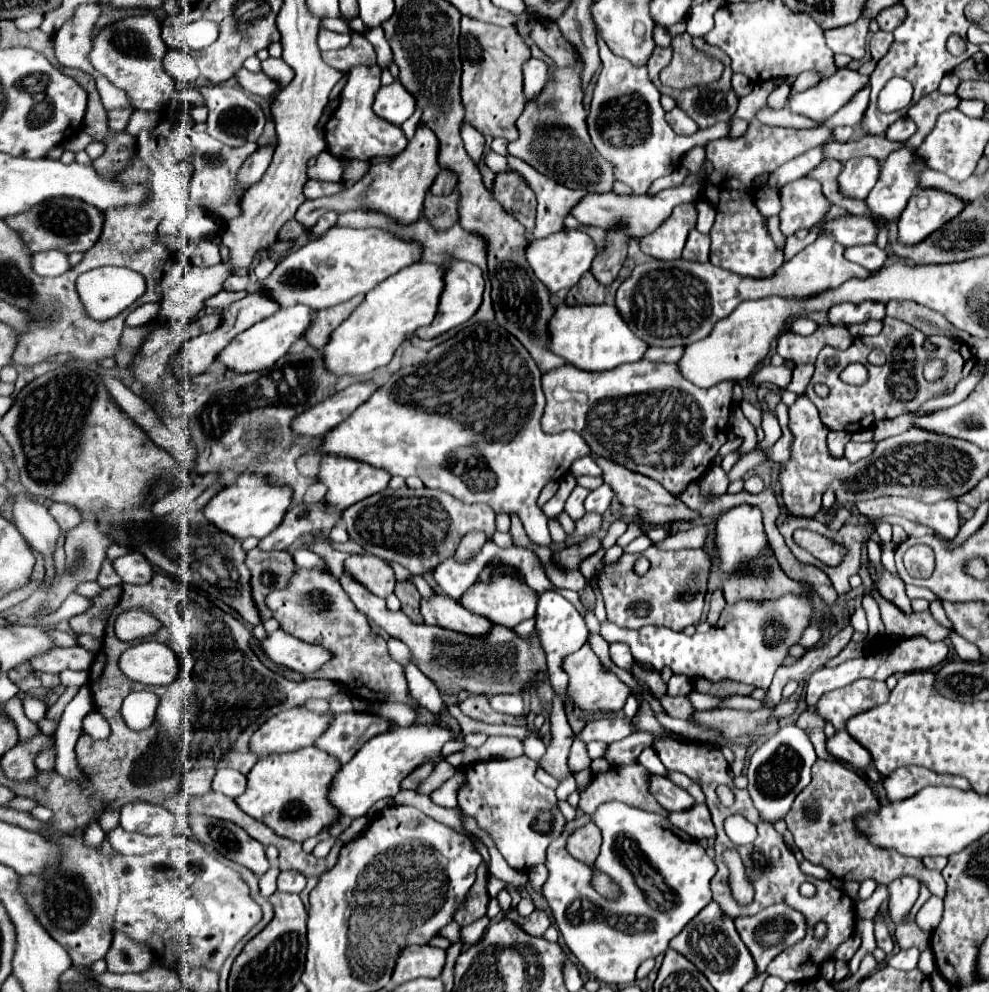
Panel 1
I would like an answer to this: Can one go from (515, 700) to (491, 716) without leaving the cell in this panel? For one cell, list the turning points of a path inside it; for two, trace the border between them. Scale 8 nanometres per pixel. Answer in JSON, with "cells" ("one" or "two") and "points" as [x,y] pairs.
{"cells":"two","points":[[488,698],[491,707],[495,709],[495,711],[498,711],[499,713],[517,716],[520,718],[529,718]]}

